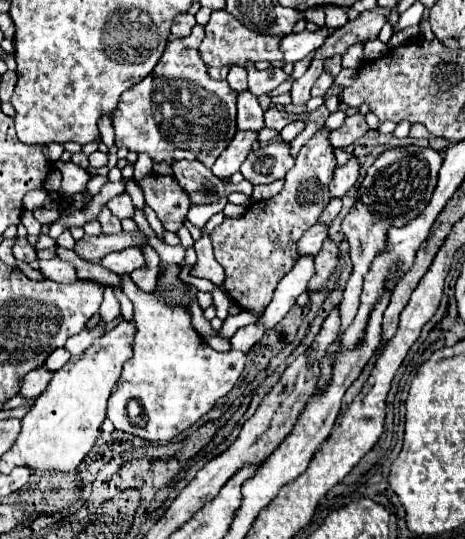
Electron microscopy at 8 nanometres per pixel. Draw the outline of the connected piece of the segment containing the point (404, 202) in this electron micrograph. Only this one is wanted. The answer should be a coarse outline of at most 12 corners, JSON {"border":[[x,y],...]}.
{"border":[[386,149],[342,221],[354,265],[340,303],[342,331],[386,231],[424,211],[442,157]]}

